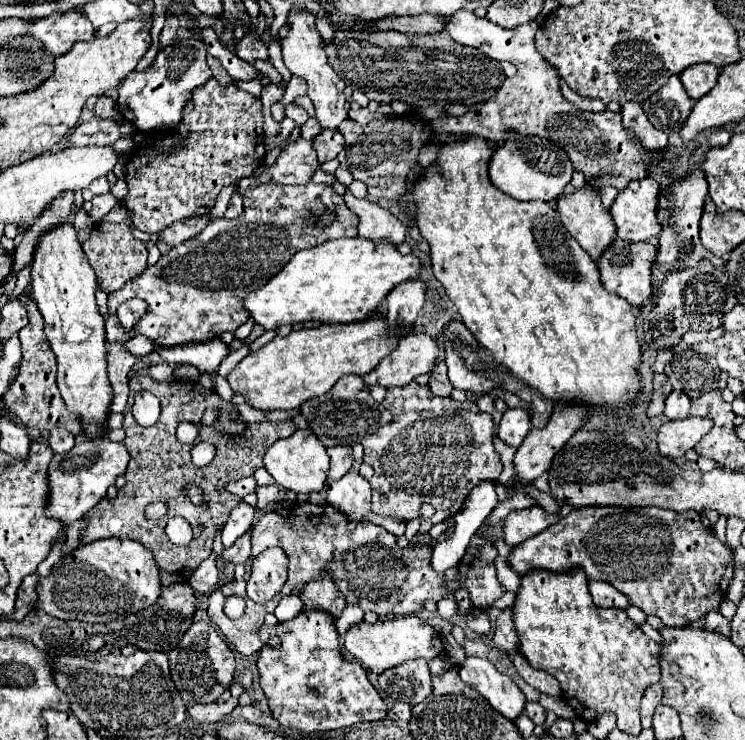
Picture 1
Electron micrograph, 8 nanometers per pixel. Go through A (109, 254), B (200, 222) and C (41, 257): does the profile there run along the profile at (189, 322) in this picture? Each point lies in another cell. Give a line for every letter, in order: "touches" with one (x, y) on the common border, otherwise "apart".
A: touches (128, 280)
B: touches (193, 237)
C: touches (105, 331)

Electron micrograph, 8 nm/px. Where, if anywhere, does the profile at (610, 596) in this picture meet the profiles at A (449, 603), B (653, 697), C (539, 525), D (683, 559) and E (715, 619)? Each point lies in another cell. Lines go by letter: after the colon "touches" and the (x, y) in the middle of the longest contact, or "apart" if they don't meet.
A: apart
B: apart
C: apart
D: touches (614, 587)
E: apart

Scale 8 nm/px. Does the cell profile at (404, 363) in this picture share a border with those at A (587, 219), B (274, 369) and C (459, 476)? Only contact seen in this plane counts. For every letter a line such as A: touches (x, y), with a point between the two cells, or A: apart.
A: apart
B: touches (383, 357)
C: touches (400, 386)

